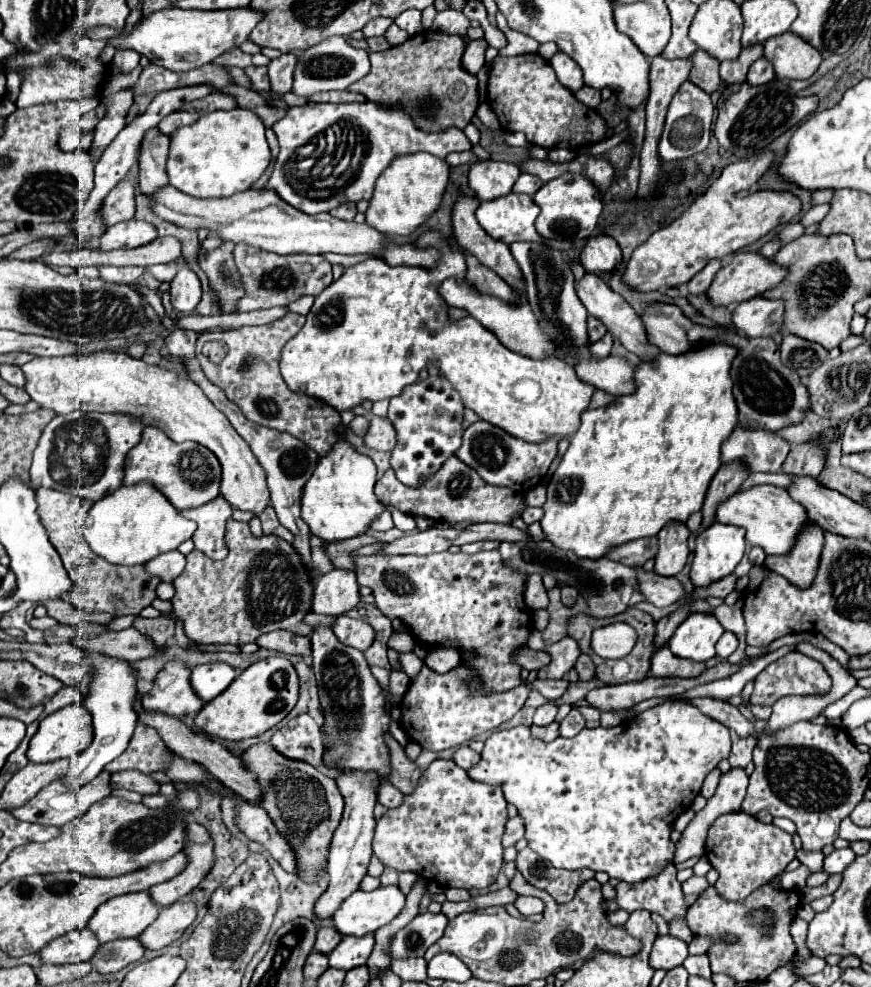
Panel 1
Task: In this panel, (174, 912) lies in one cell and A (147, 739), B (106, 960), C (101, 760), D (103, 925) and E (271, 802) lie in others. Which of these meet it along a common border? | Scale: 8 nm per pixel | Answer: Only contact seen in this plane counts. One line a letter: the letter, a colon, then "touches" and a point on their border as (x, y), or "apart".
A: apart
B: touches (141, 943)
C: apart
D: touches (150, 923)
E: apart

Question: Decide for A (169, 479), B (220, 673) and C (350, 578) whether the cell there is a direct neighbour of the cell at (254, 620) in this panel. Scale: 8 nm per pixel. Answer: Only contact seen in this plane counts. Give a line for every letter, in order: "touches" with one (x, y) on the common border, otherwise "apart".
A: apart
B: apart
C: touches (312, 597)

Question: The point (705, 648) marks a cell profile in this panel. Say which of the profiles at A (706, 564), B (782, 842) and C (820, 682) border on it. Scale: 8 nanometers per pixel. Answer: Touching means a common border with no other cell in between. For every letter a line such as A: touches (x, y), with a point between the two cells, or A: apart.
A: apart
B: apart
C: apart

